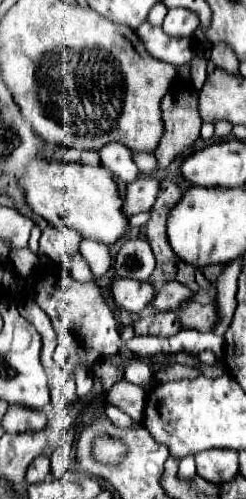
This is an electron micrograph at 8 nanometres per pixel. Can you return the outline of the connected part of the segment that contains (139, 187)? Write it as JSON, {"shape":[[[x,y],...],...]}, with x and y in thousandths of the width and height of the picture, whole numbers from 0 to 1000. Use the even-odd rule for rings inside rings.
{"shape":[[[557,357],[557,361],[541,361],[516,377],[516,401],[500,409],[500,421],[516,425],[516,433],[598,425],[630,409],[646,377],[654,377],[646,361],[630,361],[630,357]]]}

